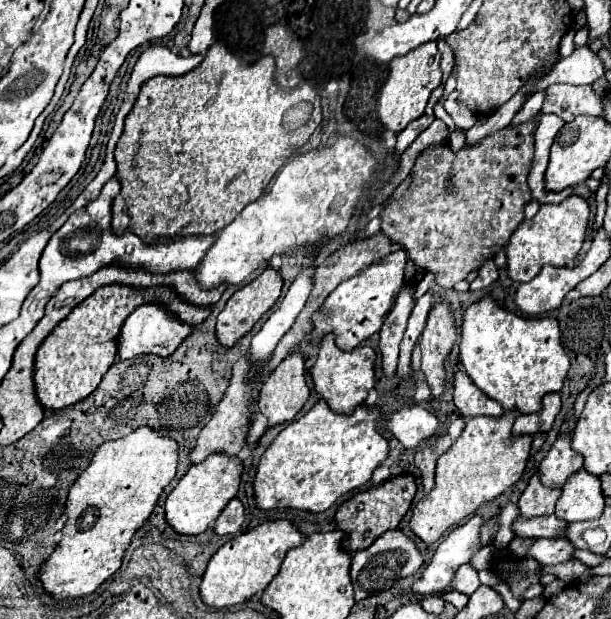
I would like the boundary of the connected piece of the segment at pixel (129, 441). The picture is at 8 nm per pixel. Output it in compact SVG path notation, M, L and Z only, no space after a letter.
M146 426L136 428L132 434L120 440L110 440L98 446L90 466L78 476L78 480L68 492L68 500L64 508L66 524L62 528L62 538L58 542L58 548L54 548L54 552L38 570L38 578L44 590L52 594L54 600L58 602L80 600L96 592L104 580L108 580L114 572L120 570L124 552L130 546L132 536L154 512L154 506L162 490L172 482L176 474L176 464L178 464L178 444Z

